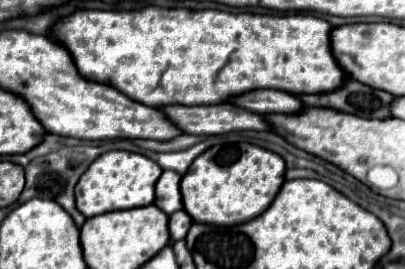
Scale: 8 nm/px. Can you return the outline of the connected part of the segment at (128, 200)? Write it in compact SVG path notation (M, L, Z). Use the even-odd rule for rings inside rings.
M110 150L100 154L82 174L82 178L78 180L74 194L76 194L76 208L86 216L98 216L104 212L112 212L112 210L128 210L128 208L138 208L138 206L146 206L154 202L154 184L160 178L162 168L142 156L142 154L134 154L134 152L126 152L126 150Z

